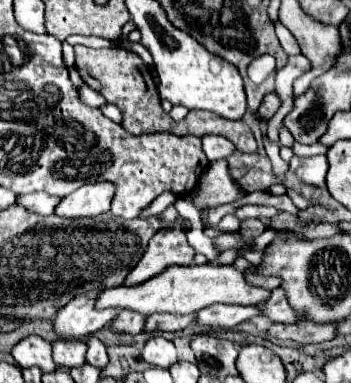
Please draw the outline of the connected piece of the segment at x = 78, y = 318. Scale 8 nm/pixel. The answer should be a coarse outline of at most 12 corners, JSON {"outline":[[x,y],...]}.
{"outline":[[77,296],[55,314],[59,338],[87,338],[117,310],[95,310],[95,296]]}

